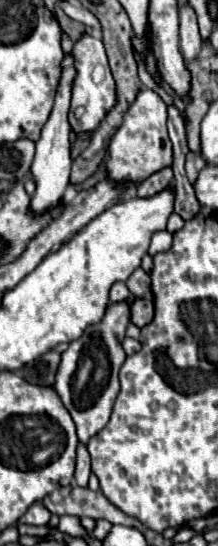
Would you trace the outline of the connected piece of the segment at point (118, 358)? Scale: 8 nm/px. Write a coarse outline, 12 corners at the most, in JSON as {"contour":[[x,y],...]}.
{"contour":[[132,298],[62,354],[54,390],[86,444],[110,420]]}

